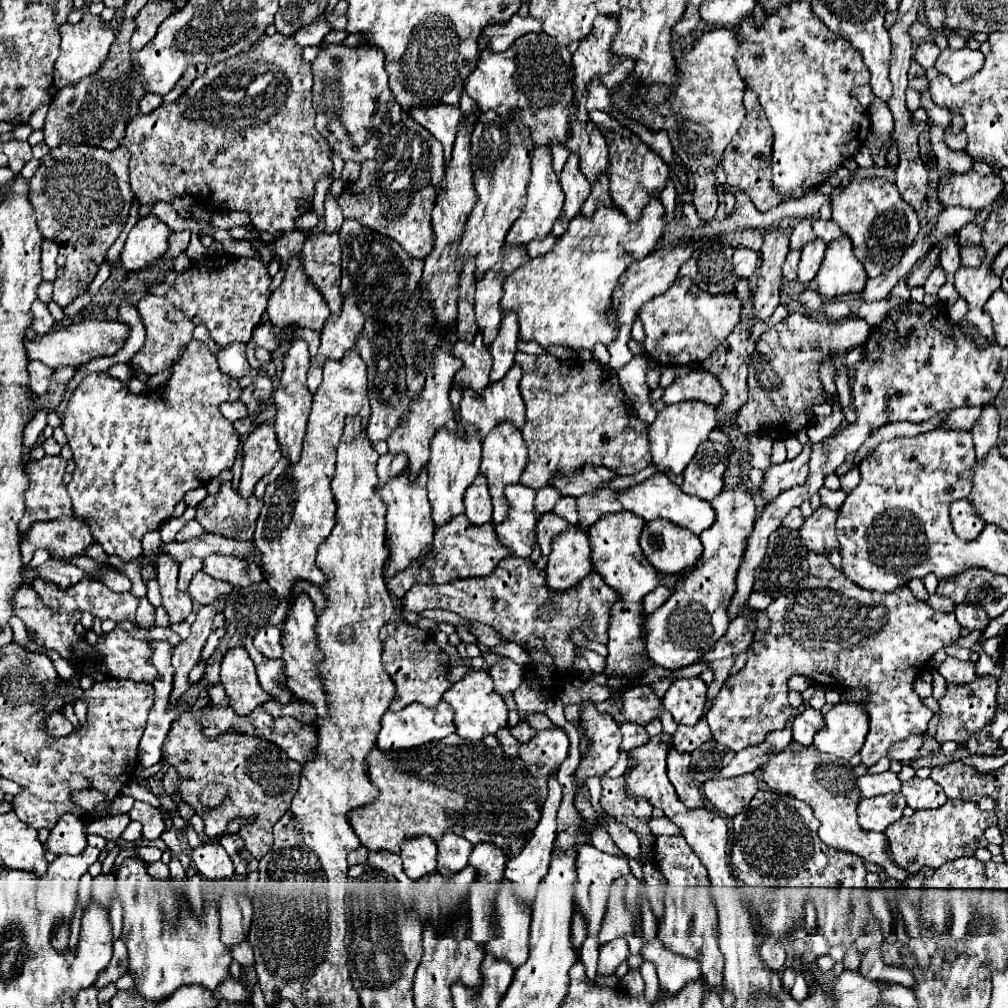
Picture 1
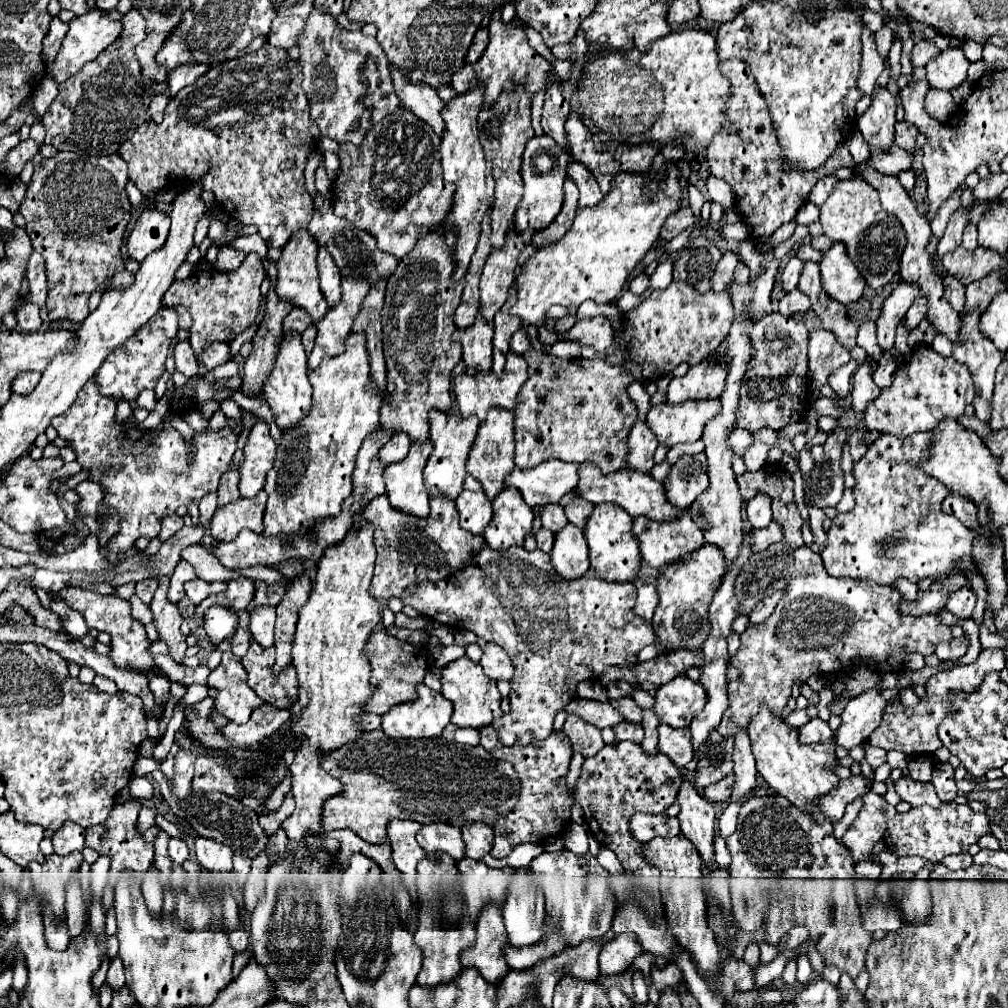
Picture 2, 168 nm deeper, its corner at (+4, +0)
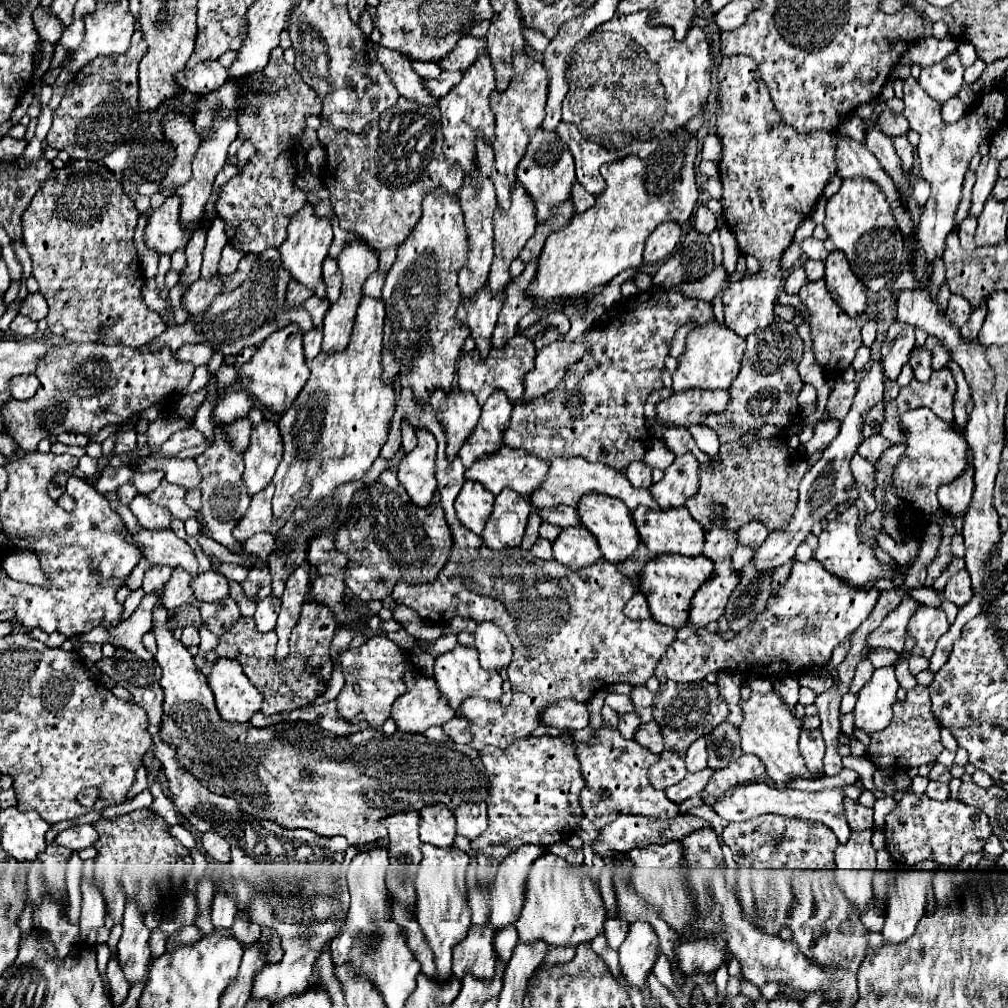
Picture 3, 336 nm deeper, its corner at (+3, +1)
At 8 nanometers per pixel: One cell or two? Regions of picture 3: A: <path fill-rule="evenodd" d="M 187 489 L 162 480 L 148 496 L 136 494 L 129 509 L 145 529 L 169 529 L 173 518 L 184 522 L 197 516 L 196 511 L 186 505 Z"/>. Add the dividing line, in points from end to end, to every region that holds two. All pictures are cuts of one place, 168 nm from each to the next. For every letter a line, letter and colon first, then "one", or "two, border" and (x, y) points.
A: two, border (147, 496), (156, 504), (163, 505), (173, 517)

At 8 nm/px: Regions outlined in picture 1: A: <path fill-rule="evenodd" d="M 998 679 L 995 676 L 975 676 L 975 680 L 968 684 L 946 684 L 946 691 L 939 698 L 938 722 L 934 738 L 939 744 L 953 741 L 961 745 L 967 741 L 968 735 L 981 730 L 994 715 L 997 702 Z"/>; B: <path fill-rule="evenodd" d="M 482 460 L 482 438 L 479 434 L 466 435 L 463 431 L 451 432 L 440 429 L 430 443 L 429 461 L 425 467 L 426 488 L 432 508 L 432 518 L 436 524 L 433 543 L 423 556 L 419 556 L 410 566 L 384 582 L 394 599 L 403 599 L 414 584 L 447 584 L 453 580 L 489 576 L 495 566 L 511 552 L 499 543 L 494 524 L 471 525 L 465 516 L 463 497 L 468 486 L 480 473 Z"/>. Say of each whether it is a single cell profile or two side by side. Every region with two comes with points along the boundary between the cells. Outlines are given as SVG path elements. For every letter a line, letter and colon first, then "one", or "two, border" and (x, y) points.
A: one
B: two, border (463, 514), (459, 513), (436, 527)

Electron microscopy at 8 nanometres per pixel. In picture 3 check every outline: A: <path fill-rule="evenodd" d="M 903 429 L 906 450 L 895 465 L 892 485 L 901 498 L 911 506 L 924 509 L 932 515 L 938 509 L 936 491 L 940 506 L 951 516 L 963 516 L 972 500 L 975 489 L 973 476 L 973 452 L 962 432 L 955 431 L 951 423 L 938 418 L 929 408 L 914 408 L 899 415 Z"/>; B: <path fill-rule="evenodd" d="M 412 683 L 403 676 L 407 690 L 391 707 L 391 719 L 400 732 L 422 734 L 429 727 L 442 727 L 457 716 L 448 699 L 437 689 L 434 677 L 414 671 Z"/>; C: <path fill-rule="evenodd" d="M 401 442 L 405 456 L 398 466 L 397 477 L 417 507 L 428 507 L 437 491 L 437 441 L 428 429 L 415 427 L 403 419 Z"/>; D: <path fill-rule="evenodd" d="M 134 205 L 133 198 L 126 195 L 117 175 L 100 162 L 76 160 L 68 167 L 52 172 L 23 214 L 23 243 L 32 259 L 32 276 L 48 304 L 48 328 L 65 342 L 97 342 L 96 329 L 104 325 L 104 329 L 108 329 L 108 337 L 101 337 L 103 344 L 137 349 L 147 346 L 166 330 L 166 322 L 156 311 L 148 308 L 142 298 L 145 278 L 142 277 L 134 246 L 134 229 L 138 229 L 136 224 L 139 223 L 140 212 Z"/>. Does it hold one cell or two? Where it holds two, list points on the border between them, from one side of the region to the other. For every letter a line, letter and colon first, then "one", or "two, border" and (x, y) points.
A: two, border (969, 448), (966, 451), (966, 466), (962, 474), (949, 483), (942, 484), (938, 490)
B: one
C: two, border (416, 427), (414, 429), (416, 437), (415, 447), (405, 454)
D: one

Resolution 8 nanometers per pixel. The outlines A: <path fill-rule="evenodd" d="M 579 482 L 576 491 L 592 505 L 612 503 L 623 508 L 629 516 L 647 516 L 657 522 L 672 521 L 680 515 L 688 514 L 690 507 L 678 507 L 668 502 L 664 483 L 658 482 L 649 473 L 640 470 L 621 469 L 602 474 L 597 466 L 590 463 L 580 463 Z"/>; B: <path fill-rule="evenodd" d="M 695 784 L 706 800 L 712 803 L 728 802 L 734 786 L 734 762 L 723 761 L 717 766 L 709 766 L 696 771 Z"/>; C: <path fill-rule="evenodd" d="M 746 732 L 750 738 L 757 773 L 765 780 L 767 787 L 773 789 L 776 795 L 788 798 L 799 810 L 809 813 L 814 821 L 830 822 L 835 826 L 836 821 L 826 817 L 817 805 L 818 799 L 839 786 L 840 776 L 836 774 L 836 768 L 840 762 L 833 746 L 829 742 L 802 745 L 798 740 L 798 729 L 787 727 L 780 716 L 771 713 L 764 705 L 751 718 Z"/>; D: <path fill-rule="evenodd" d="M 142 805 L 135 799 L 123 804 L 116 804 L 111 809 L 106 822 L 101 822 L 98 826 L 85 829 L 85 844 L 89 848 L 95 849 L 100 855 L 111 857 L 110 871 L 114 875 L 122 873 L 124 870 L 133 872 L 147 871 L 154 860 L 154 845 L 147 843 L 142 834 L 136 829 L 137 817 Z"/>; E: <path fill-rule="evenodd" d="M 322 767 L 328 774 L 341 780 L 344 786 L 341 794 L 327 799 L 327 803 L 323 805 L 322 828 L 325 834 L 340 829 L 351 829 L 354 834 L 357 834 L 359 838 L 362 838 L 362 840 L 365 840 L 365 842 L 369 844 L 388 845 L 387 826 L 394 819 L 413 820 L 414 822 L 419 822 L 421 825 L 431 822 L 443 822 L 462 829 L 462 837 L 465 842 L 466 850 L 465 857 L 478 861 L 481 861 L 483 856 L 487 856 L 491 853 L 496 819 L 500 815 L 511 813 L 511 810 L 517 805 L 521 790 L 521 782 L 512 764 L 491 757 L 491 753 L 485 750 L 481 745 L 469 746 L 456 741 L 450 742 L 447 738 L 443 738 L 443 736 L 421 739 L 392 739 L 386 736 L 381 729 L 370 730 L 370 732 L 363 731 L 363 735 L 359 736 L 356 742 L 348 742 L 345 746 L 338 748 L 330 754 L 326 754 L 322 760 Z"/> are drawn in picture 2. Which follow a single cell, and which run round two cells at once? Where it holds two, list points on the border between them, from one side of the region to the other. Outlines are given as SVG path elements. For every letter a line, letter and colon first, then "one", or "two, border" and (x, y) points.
A: one
B: two, border (733, 773), (728, 773), (715, 783), (706, 785), (701, 790)
C: one
D: one
E: two, border (461, 828), (472, 821), (479, 821), (493, 828)

